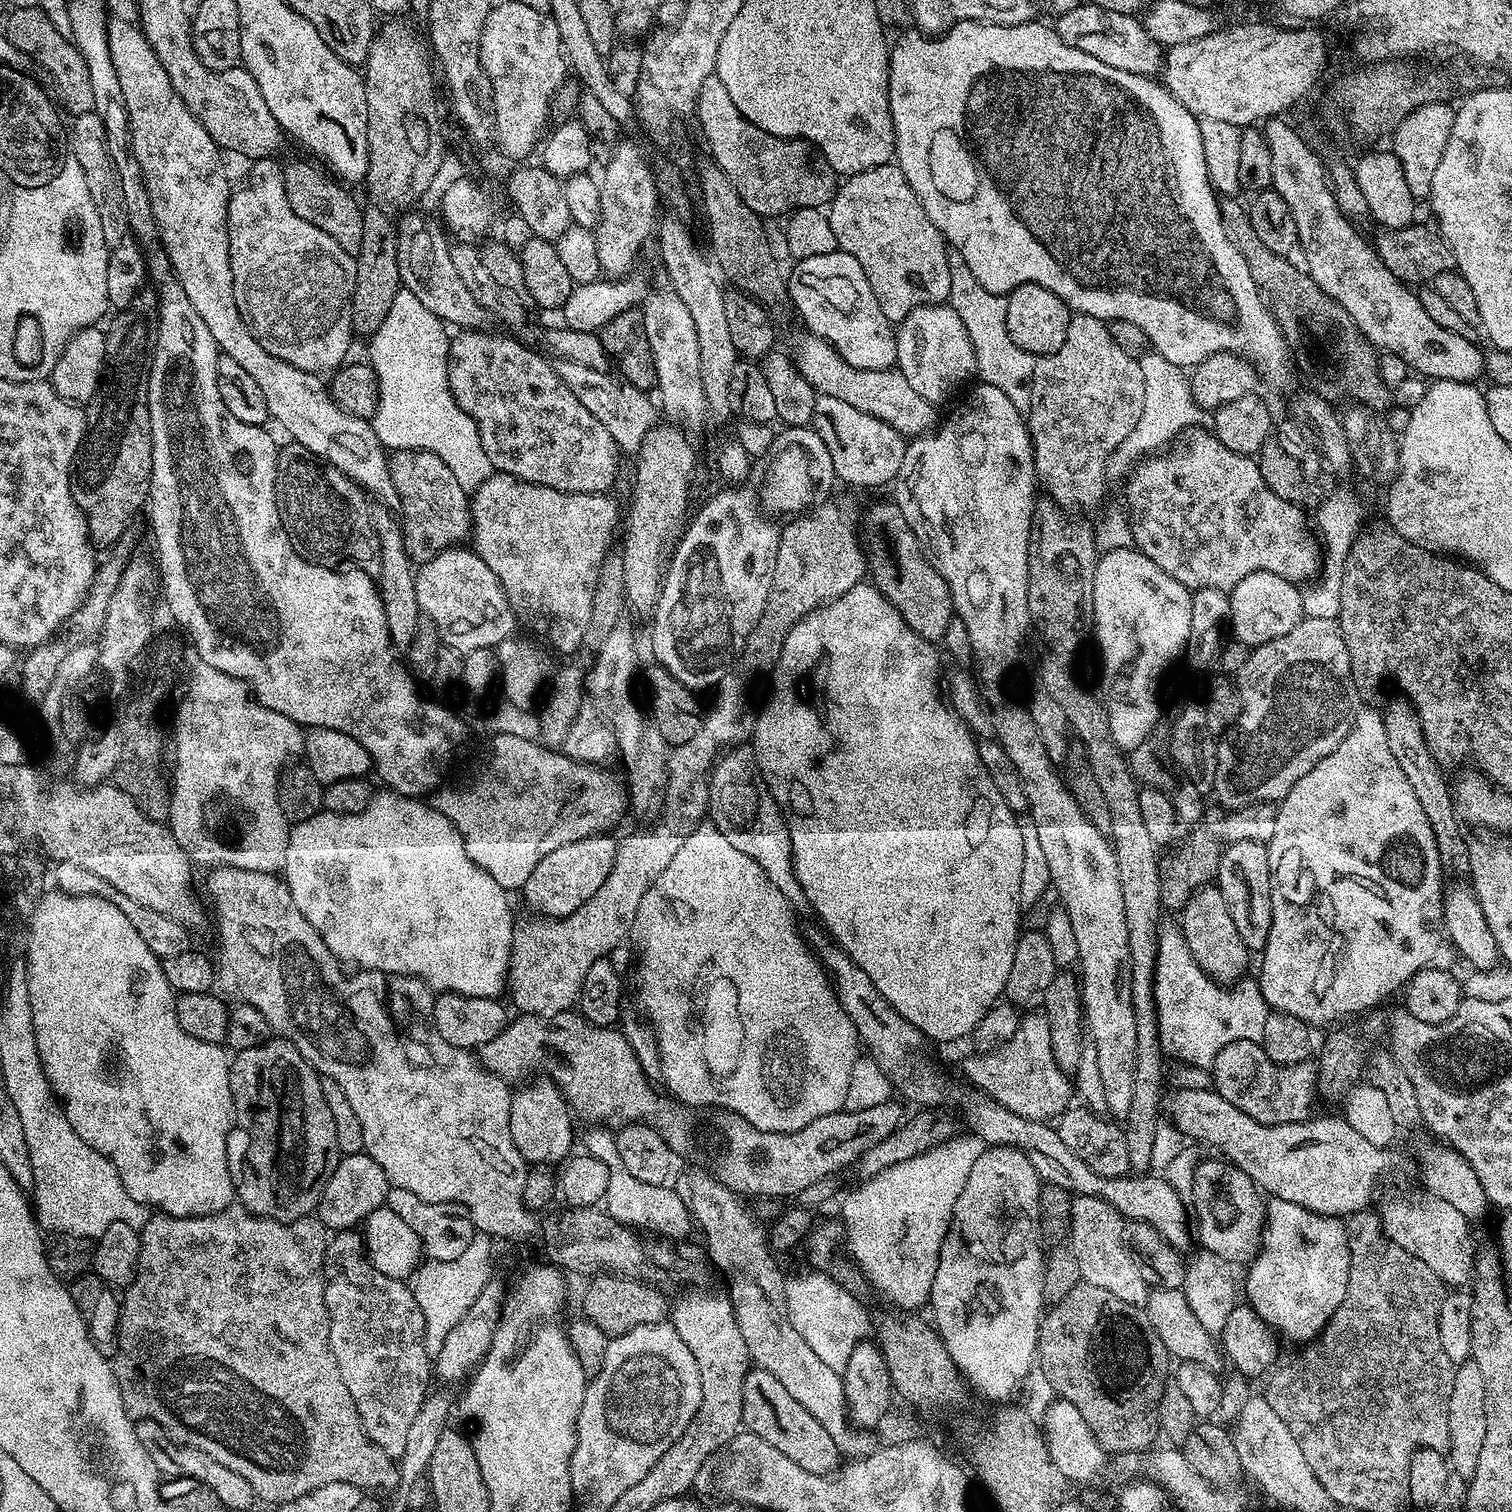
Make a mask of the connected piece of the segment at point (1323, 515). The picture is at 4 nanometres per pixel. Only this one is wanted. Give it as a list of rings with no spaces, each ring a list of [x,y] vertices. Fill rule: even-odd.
[[[1337,490],[1323,497],[1319,501],[1319,508],[1320,513],[1317,514],[1316,520],[1314,516],[1314,528],[1318,533],[1319,543],[1322,545],[1322,571],[1315,583],[1311,585],[1313,588],[1304,592],[1304,611],[1308,616],[1336,620],[1340,614],[1340,595],[1342,594],[1346,558],[1350,554],[1350,546],[1356,541],[1362,528],[1360,500],[1352,492]]]

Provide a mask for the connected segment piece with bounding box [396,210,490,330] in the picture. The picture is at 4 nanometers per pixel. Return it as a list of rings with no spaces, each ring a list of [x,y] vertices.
[[[416,210],[399,217],[396,232],[401,285],[410,290],[410,294],[414,294],[414,298],[418,298],[418,302],[422,302],[422,306],[426,306],[430,314],[443,320],[445,325],[457,324],[455,327],[460,330],[483,329],[487,325],[484,323],[490,320],[490,313],[480,305],[478,298],[474,298],[474,294],[470,294],[470,290],[466,290],[466,282],[462,282],[454,266],[449,237],[434,220],[425,218]]]

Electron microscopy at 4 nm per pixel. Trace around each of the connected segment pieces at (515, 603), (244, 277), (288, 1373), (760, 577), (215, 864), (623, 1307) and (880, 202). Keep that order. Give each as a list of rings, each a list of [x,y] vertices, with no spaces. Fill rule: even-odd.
[[[493,471],[471,493],[472,510],[471,543],[474,550],[494,570],[517,621],[524,624],[529,633],[547,642],[557,652],[572,652],[579,644],[585,643],[584,635],[590,622],[594,588],[604,559],[613,551],[612,539],[616,527],[622,524],[622,508],[611,500],[611,495],[574,494],[562,490],[550,490],[546,486],[531,484],[505,472]]]
[[[272,158],[255,161],[248,172],[248,181],[237,192],[235,189],[228,201],[234,302],[238,302],[238,314],[242,314],[250,334],[254,334],[261,346],[274,354],[274,358],[290,362],[290,366],[298,366],[298,370],[331,373],[349,359],[348,347],[354,339],[351,310],[356,257],[342,250],[342,246],[338,246],[338,242],[334,242],[326,230],[310,226],[306,218],[298,218],[298,214],[290,210],[284,189],[284,169],[276,162]]]
[[[233,1202],[209,1216],[149,1215],[146,1226],[139,1229],[139,1234],[140,1261],[135,1278],[122,1296],[120,1328],[116,1331],[114,1345],[116,1357],[113,1355],[110,1360],[112,1373],[116,1376],[118,1390],[122,1394],[122,1406],[133,1421],[158,1422],[158,1426],[168,1432],[171,1440],[194,1446],[194,1450],[202,1450],[202,1454],[210,1454],[214,1462],[222,1462],[222,1466],[242,1474],[242,1478],[254,1486],[257,1501],[265,1500],[269,1506],[308,1496],[330,1482],[350,1482],[361,1490],[380,1490],[380,1480],[384,1479],[384,1473],[390,1470],[394,1460],[367,1436],[354,1400],[342,1380],[342,1371],[334,1358],[334,1350],[331,1349],[331,1320],[324,1297],[324,1255],[330,1232],[324,1223],[312,1214],[287,1222],[268,1220],[265,1216],[255,1216],[247,1208]]]
[[[728,486],[724,492],[714,493],[701,506],[700,513],[693,520],[691,517],[671,555],[660,589],[660,600],[650,617],[652,652],[657,662],[672,675],[673,681],[691,690],[711,689],[727,674],[742,654],[750,630],[758,626],[762,610],[766,610],[780,532],[772,532],[772,528],[764,524],[764,516],[750,516],[752,500],[756,500],[752,492],[736,492]]]
[[[196,662],[196,663],[193,663],[193,664],[194,664],[194,666],[193,666],[193,668],[192,668],[192,673],[190,673],[190,674],[189,674],[189,676],[188,676],[188,689],[186,689],[186,690],[185,690],[185,692],[184,692],[184,697],[182,697],[182,698],[181,698],[181,700],[180,700],[180,701],[178,701],[178,702],[177,702],[177,704],[176,704],[176,713],[174,713],[174,714],[173,714],[173,716],[172,716],[172,736],[171,736],[171,732],[170,732],[170,752],[171,752],[171,755],[172,755],[172,752],[173,752],[173,754],[174,754],[174,755],[176,755],[176,761],[174,761],[174,762],[173,762],[173,764],[172,764],[172,778],[171,778],[171,774],[170,774],[170,801],[169,801],[169,816],[168,816],[168,818],[167,818],[167,821],[166,821],[166,824],[167,824],[167,827],[169,827],[169,828],[171,828],[171,830],[172,830],[172,833],[173,833],[173,834],[174,834],[174,838],[175,838],[175,839],[176,839],[176,841],[177,841],[177,842],[178,842],[178,846],[182,846],[182,850],[186,850],[186,854],[187,854],[187,855],[188,855],[188,859],[189,859],[189,860],[191,860],[191,861],[192,861],[192,863],[193,863],[193,865],[196,865],[196,866],[199,866],[199,867],[200,867],[200,864],[201,864],[201,866],[202,866],[202,867],[204,867],[204,870],[211,870],[211,869],[214,869],[214,868],[241,868],[241,869],[242,869],[242,870],[258,870],[258,871],[259,871],[259,872],[271,872],[271,873],[273,873],[273,874],[280,874],[280,873],[283,873],[283,871],[284,871],[284,867],[285,867],[285,866],[286,866],[286,859],[285,859],[285,858],[284,858],[284,855],[285,855],[285,832],[284,832],[284,823],[283,823],[283,820],[281,820],[281,816],[280,816],[280,812],[277,812],[277,807],[276,807],[276,797],[275,797],[275,792],[276,792],[276,791],[278,791],[278,789],[279,789],[279,788],[280,788],[280,777],[281,777],[281,775],[282,775],[282,773],[283,773],[283,772],[284,772],[284,771],[285,771],[285,769],[287,769],[287,768],[288,768],[288,767],[289,767],[289,764],[288,764],[288,759],[290,759],[290,758],[291,758],[291,756],[296,756],[296,755],[298,755],[298,754],[299,754],[299,752],[300,752],[300,747],[302,747],[302,746],[303,746],[303,744],[304,744],[304,736],[303,736],[303,734],[304,734],[304,735],[305,735],[305,733],[304,733],[304,732],[303,732],[303,731],[302,731],[302,728],[301,728],[301,725],[298,725],[298,724],[295,724],[295,722],[294,722],[294,721],[293,721],[293,720],[291,720],[291,719],[290,719],[290,718],[286,718],[286,714],[278,714],[278,710],[270,710],[270,709],[269,709],[269,708],[267,708],[267,707],[266,707],[266,706],[265,706],[265,705],[264,705],[264,704],[261,704],[261,703],[260,703],[260,701],[259,701],[259,700],[257,700],[257,699],[256,699],[256,697],[255,697],[255,696],[253,696],[253,694],[252,694],[252,690],[251,690],[251,688],[249,688],[249,687],[248,687],[248,683],[247,683],[247,682],[246,682],[246,681],[244,681],[244,680],[239,680],[239,679],[238,679],[238,678],[234,678],[234,677],[233,677],[233,676],[231,676],[231,675],[230,675],[230,674],[226,674],[226,673],[225,673],[225,672],[223,672],[223,671],[222,671],[222,670],[214,670],[214,669],[213,669],[213,668],[212,668],[212,667],[211,667],[211,666],[210,666],[210,665],[209,665],[209,664],[201,664],[201,663],[199,663],[199,662]],[[232,809],[234,809],[234,810],[235,810],[235,812],[236,812],[236,813],[238,813],[238,814],[240,814],[240,815],[241,815],[241,816],[242,816],[242,817],[244,817],[244,820],[243,820],[243,822],[242,822],[242,828],[241,828],[241,829],[240,829],[240,830],[239,830],[239,828],[238,828],[238,827],[236,827],[236,826],[232,826],[232,824],[231,824],[231,822],[230,822],[230,821],[228,821],[228,820],[226,820],[226,821],[224,821],[224,822],[223,822],[223,824],[222,824],[222,818],[223,818],[223,816],[224,816],[224,812],[226,812],[226,811],[228,811],[228,810],[232,810]],[[221,824],[222,824],[222,826],[223,826],[223,828],[224,828],[224,829],[225,829],[225,830],[224,830],[224,834],[223,834],[223,836],[222,836],[222,838],[223,838],[223,839],[221,839],[221,838],[220,838],[220,836],[219,836],[219,834],[218,834],[218,830],[219,830],[219,828],[220,828],[220,826],[221,826]]]
[[[597,1274],[587,1281],[588,1289],[584,1292],[584,1312],[583,1315],[590,1322],[594,1322],[594,1326],[598,1326],[598,1330],[605,1332],[609,1338],[624,1338],[629,1334],[639,1333],[646,1330],[652,1324],[665,1323],[666,1317],[670,1312],[670,1300],[667,1300],[662,1293],[659,1292],[657,1285],[652,1282],[642,1280],[631,1280],[625,1276],[615,1274]]]
[[[889,162],[870,170],[851,173],[845,180],[848,181],[845,184],[843,181],[837,187],[836,197],[827,205],[826,215],[834,230],[837,249],[858,260],[886,318],[901,322],[916,307],[943,305],[950,294],[950,269],[947,265],[949,245],[938,226],[930,222],[930,214],[926,214],[910,182],[906,182],[906,174],[902,174],[895,163]]]

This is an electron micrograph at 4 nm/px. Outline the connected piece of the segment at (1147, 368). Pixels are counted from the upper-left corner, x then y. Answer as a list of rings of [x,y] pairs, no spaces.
[[[1154,350],[1149,351],[1149,356],[1141,355],[1139,362],[1142,366],[1142,382],[1146,382],[1146,403],[1142,406],[1142,415],[1138,417],[1134,430],[1126,434],[1119,451],[1121,457],[1125,456],[1131,462],[1159,453],[1172,444],[1168,436],[1164,436],[1164,420],[1168,420],[1168,428],[1172,428],[1176,420],[1184,420],[1188,430],[1203,425],[1206,420],[1206,412],[1192,397],[1190,376],[1185,369],[1174,362],[1166,362],[1166,358],[1162,358]]]

